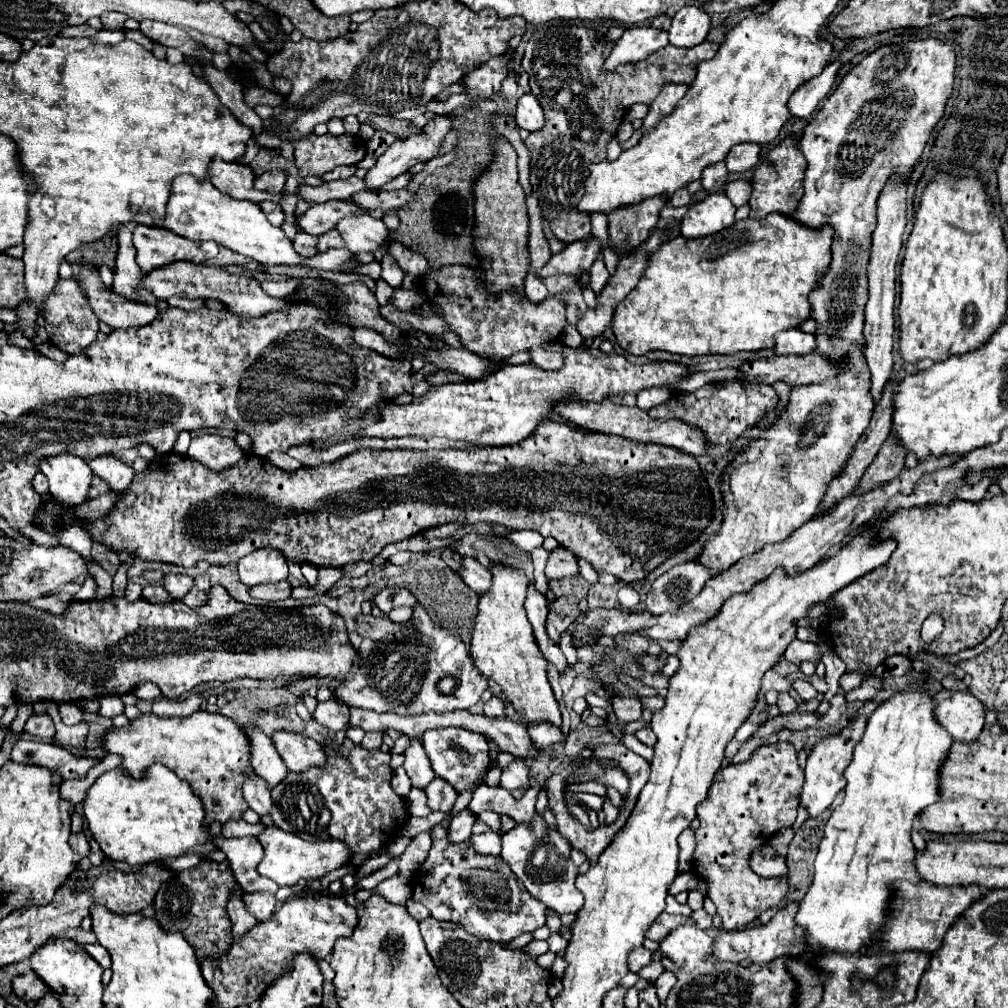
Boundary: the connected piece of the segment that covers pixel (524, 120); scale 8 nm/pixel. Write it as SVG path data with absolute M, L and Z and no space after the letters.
M532 94L520 96L516 104L516 122L524 130L540 130L544 126L544 112Z

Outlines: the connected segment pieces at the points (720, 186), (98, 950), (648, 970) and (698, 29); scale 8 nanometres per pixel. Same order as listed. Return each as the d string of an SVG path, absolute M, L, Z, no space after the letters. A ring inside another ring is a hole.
M714 164L714 168L706 168L702 176L704 190L712 194L724 194L724 184L728 180L728 170L724 164Z
M86 944L84 948L100 964L100 968L104 968L104 970L110 968L110 956L108 956L108 950L104 946L100 946L100 944Z
M650 962L648 966L644 966L644 970L640 970L640 972L638 972L638 976L654 982L662 972L664 972L664 966L662 966L660 962Z
M684 6L672 18L672 26L668 30L670 44L676 48L698 46L706 40L710 28L710 16L706 12L698 6Z

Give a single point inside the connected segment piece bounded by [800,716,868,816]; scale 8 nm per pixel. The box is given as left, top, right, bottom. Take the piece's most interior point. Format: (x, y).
(825, 778)

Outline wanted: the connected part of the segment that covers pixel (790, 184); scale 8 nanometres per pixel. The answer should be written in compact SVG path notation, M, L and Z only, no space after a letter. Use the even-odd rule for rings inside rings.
M786 138L782 144L770 150L768 158L756 168L752 176L752 196L750 196L750 216L760 220L772 212L780 212L782 216L790 216L792 208L800 202L800 196L804 192L802 178L804 178L806 160L798 148L798 144L792 138Z

